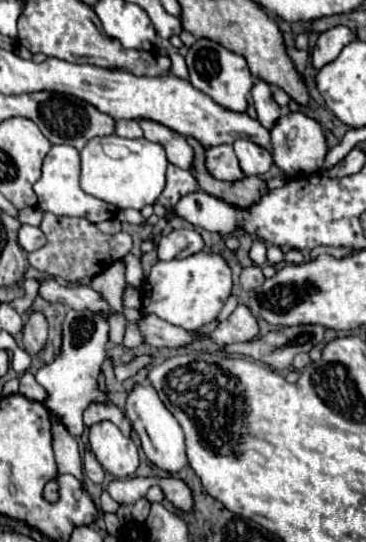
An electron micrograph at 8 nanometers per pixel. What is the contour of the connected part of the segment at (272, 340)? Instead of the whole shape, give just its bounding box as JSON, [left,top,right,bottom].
[226,326,324,370]

